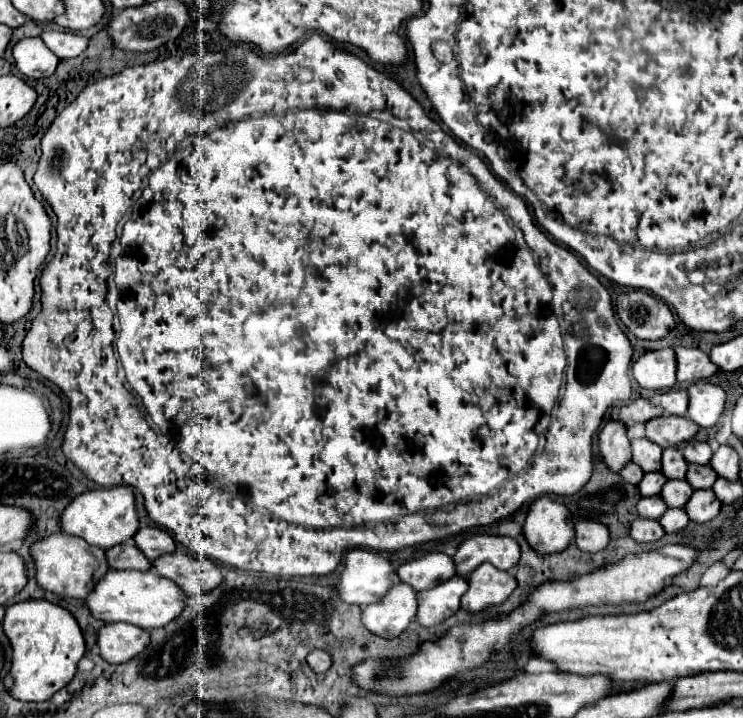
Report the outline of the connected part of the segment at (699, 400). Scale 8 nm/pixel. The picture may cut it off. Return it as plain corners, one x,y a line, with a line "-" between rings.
693,382
687,388
689,392
689,410
687,418
691,418
699,428
715,426
717,418
725,406
725,392
721,386
709,382

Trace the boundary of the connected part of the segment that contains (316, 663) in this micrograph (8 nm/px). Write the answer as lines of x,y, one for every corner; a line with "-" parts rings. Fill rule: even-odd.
313,650
309,656
307,656
307,664
311,666
313,672
321,674
321,672
327,672
329,666
331,666
331,656
323,650

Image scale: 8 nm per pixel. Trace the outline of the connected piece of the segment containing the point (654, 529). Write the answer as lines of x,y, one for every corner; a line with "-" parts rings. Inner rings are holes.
637,518
631,522
631,528
629,528
629,536
635,540
635,542
657,542
661,536
663,536
663,528
659,526
657,520
643,520
643,518

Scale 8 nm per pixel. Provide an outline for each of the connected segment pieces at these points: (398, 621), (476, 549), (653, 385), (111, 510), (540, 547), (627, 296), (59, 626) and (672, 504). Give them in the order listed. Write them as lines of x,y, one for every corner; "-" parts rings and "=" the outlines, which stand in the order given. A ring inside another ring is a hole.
399,582
391,586
379,602
363,608
361,624
375,636
397,638
415,618
415,610
415,592
=
471,536
467,538
453,556
455,572
459,576
471,574
479,564
491,562
499,570
511,570
517,566
521,550
513,538
505,536
=
673,348
645,352
633,364
633,376
641,388
669,390
675,386
675,354
=
113,486
113,488
99,488
99,490
87,490
79,496
75,496
65,510
59,516
63,532
71,536
79,536
91,546
99,546
103,550
127,542
133,538
135,530
139,528
137,510
135,510
135,496
133,490
127,486
=
539,498
529,506
523,536
533,550
539,554
563,552
575,538
573,520
563,504
551,498
=
643,290
619,294
615,310
627,330
643,340
659,340
675,326
669,306
=
27,600
27,602
9,606
5,610
5,618
3,618
3,634
7,636
11,650
13,650
11,668
9,668
9,674
13,676
13,686
7,688
7,692
15,700
21,700
21,702
49,700
57,690
65,688
71,682
71,678
77,672
77,662
85,654
85,640
83,640
77,620
71,616
71,612
67,612
65,608
61,608
57,604
51,604
47,600
=
667,480
661,490
661,498
669,508
683,508
691,494
693,488
685,480

